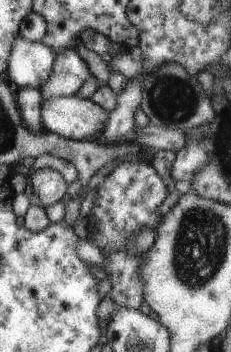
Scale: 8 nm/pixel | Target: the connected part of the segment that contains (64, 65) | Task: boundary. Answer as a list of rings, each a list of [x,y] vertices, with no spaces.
[[[74,48],[57,53],[53,64],[52,76],[40,89],[44,100],[76,94],[89,79],[88,63]]]

